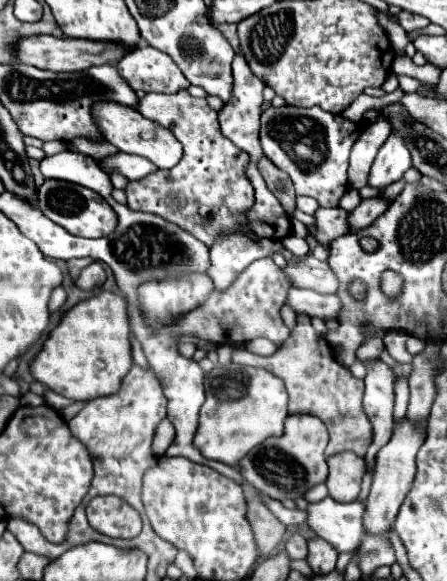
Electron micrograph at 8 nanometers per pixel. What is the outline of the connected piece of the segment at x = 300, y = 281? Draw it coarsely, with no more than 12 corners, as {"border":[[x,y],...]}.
{"border":[[312,254],[286,262],[290,286],[336,294],[338,280],[328,262]]}

